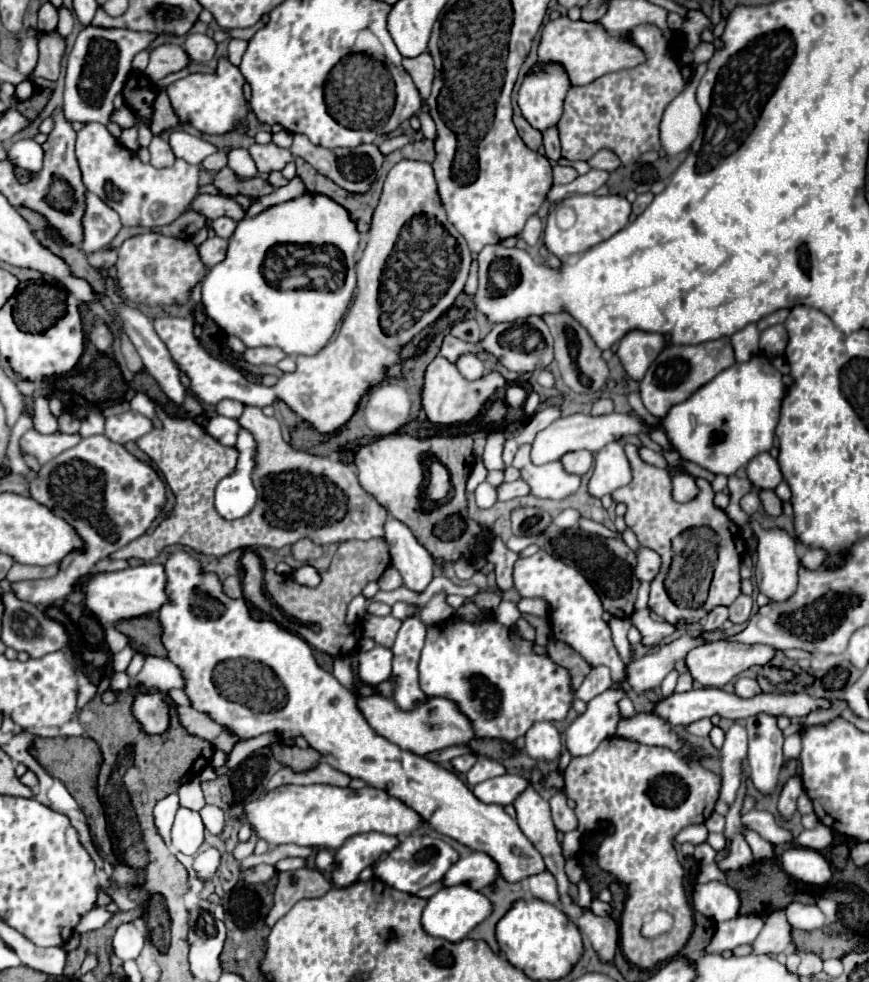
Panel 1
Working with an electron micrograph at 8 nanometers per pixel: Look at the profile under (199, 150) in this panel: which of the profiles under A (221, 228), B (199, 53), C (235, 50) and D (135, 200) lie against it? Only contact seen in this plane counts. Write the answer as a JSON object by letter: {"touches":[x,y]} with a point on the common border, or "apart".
{"A":"apart","B":"apart","C":"apart","D":{"touches":[188,161]}}

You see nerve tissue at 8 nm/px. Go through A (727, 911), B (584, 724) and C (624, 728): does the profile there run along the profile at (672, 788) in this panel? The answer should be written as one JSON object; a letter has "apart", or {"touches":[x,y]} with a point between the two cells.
{"A":{"touches":[690,903]},"B":{"touches":[595,748]},"C":{"touches":[645,744]}}

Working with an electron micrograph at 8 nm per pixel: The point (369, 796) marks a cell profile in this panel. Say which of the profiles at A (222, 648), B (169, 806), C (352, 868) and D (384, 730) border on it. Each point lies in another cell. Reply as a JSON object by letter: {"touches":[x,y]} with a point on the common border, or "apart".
{"A":{"touches":[403,803]},"B":"apart","C":{"touches":[365,832]},"D":"apart"}

